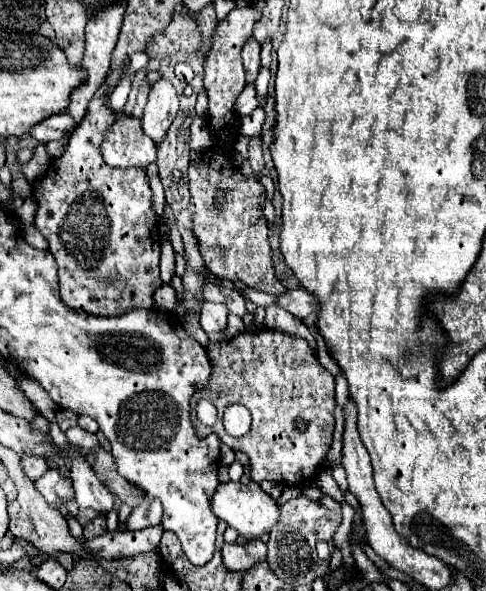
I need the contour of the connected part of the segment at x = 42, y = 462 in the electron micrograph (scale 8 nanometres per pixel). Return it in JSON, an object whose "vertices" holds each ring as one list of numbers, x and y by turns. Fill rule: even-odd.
{"vertices":[[32,457,32,459,22,459,22,465,24,465,24,471,26,471,26,475,34,481,38,475,44,475,46,471,50,471,50,467,48,467,48,461,46,459,36,459,36,457]]}

